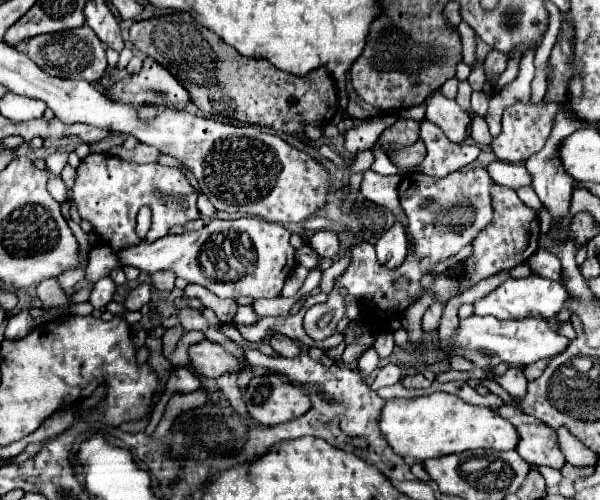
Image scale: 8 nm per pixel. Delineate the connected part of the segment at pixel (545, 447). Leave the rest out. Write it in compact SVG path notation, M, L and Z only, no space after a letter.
M502 405L496 409L504 419L508 419L520 433L520 443L516 451L520 457L532 465L548 465L552 469L562 469L566 463L564 453L558 445L558 435L546 423L540 423L532 415L524 415L516 407Z

